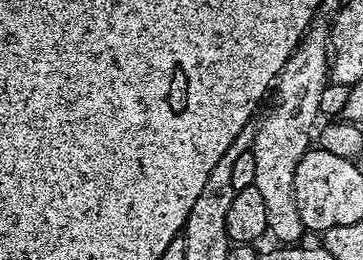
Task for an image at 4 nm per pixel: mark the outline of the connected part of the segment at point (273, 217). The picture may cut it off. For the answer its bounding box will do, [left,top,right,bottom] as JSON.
[251,24,331,244]

